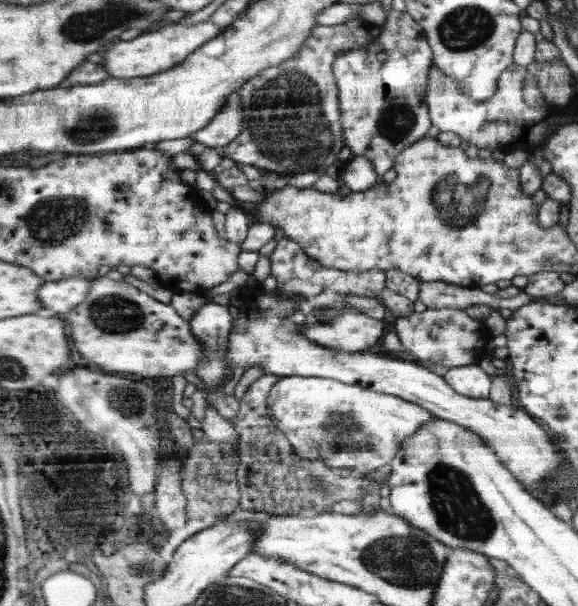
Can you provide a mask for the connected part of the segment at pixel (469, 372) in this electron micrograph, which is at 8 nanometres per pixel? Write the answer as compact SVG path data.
M477 363L449 368L443 375L458 393L471 398L488 398L492 391L492 377Z

